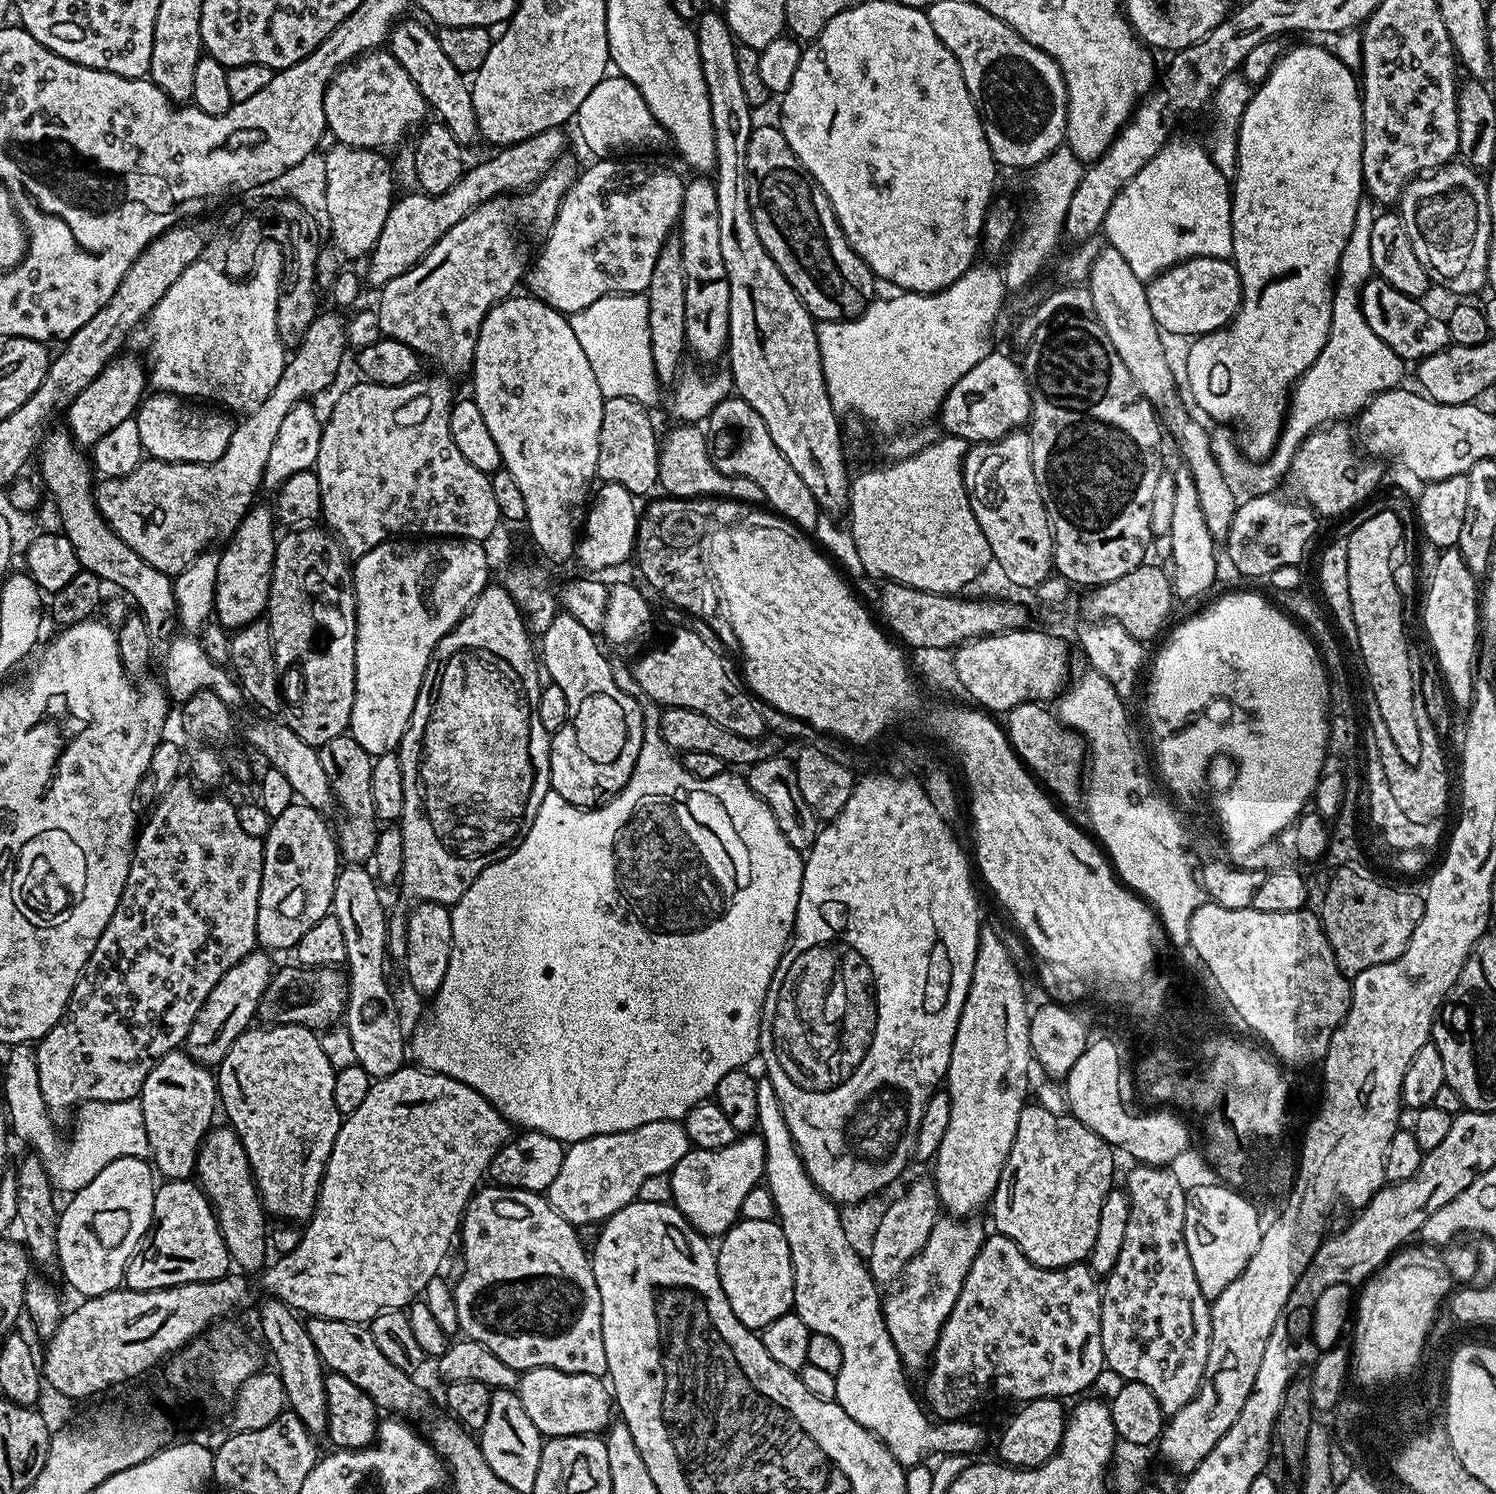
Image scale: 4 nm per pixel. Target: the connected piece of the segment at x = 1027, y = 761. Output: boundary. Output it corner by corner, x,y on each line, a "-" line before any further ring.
1040,702
1011,708
1006,713
1008,740
1024,767
1061,805
1079,805
1086,784
1086,741
1083,736
1065,728
1049,709
1048,713
1044,708
1047,707

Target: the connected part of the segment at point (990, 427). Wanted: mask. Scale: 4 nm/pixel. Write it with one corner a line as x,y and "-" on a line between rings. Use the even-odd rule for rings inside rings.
999,350
988,353
974,370
962,374
945,394
938,409
938,424
949,436
969,442
1000,440
1011,432
1023,429
1032,419
1032,399
1024,369

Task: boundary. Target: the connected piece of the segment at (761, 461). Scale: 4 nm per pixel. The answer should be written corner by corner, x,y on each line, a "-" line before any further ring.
733,394
728,399
718,402
706,421
708,452
712,455
714,466
727,476
750,478
758,486
762,486
767,507
781,515
789,524
796,525
801,532
812,534
818,518
822,515
816,504
814,494
806,487
806,482
798,478
794,466
782,458
782,450
774,446
774,438
770,438
770,430
766,430
766,422
758,418
754,406

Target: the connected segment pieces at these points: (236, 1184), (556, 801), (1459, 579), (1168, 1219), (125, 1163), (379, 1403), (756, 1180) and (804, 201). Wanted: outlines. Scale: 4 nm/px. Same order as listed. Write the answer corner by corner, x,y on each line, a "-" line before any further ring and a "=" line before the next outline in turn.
231,1126
223,1127
213,1127
205,1136
204,1141
201,1142
194,1176
200,1185
200,1189
207,1194
212,1209
216,1212
216,1221
220,1227
222,1238
226,1242
226,1250
231,1263
235,1267
237,1264
240,1267
237,1269
241,1273
253,1274
252,1272
256,1271
259,1273
265,1267
264,1255
268,1252
268,1240
264,1237
264,1220
266,1221
264,1203
260,1200
260,1191
256,1188
256,1180
252,1176
252,1167
246,1158
246,1150
242,1146
238,1134
=
658,734
647,737
646,743
640,751
640,761
634,766
632,777
626,782
626,786
611,800
595,808
579,808
566,798
562,798
551,790
542,798
542,806
538,806
538,814
530,826
530,830
522,838
519,846
505,858
496,864
486,866
482,874
462,894
462,898
456,904
451,905
452,914
452,953
450,954
450,966
446,966
446,978
442,978
442,986
431,997
432,1009
428,1017
410,1032
410,1056
419,1067
427,1072
437,1072
443,1076
454,1078
482,1094
494,1107
505,1116
509,1124
519,1126
524,1130
541,1132
550,1138
560,1141
567,1146
574,1142
582,1142
586,1138
594,1138
598,1134
610,1134
611,1132
625,1132
634,1130
638,1126
646,1126
646,1122
662,1122
663,1120
683,1121
684,1116
695,1104
702,1103
715,1093
718,1082
726,1074
734,1070
748,1066
753,1059
757,1059
760,1051
760,1015
766,1002
766,994
770,982
774,978
774,970
782,958
784,949
788,947
792,938
792,927
796,921
798,910
798,894
802,890
802,874
804,873
804,856
797,848
786,842
786,834
778,830
778,822
774,814
770,814
770,806
750,790
747,779
743,775
731,776
731,771
726,770
714,778
694,778
682,766
681,761
673,756
671,751
666,750
664,739
=
1445,548
1439,553
1440,556
1436,560
1436,565
1432,568
1432,581
1428,584
1428,593
1424,596
1424,632
1428,635
1428,640
1432,643
1430,648
1431,655
1436,657
1436,663
1440,665
1440,675
1444,678
1444,685
1448,687
1448,695
1455,707
1460,710
1467,709
1468,705
1472,703
1472,691
1474,690
1474,682
1476,676
1474,673
1477,671
1478,663
1476,664
1476,640
1478,644
1478,637
1480,636
1480,600
1478,599
1478,578
1470,570
1470,566
1466,566
1466,562
1462,558
1460,549
=
1137,1163
1132,1167
1134,1168
1128,1172
1128,1184
1126,1183
1128,1205
1130,1206
1130,1218
1126,1222
1126,1238
1122,1238
1122,1250
1118,1250
1118,1262
1114,1262
1114,1270
1102,1284
1102,1295
1100,1298
1102,1350
1104,1351
1106,1368
1114,1371
1115,1374
1120,1374
1121,1378
1126,1382
1133,1380
1142,1386
1146,1386
1146,1390
1150,1390
1150,1394
1154,1394
1154,1398
1158,1398
1158,1406
1163,1410
1165,1417
1169,1417
1178,1410
1182,1410
1182,1406
1186,1406
1186,1402
1190,1402
1190,1398
1194,1398
1194,1394
1202,1382
1202,1374
1206,1370
1206,1354
1208,1353
1208,1343
1210,1342
1210,1330
1212,1329
1212,1310
1210,1302
1204,1297
1201,1288
1198,1286
1198,1278
1194,1278
1194,1265
1190,1263
1190,1250
1186,1250
1186,1238
1184,1237
1184,1219
1186,1218
1185,1190
1178,1184
1177,1179
1174,1178
1171,1167
1152,1167
1149,1164
1142,1163
=
145,1157
118,1158
110,1162
93,1182
88,1182
82,1190
73,1193
66,1208
61,1209
59,1228
56,1231
61,1275
81,1297
101,1296
123,1285
129,1258
136,1252
152,1224
154,1194
157,1189
154,1178
156,1179
155,1171
=
317,1316
311,1317
307,1321
307,1326
310,1342
314,1342
314,1350
318,1350
320,1361
324,1363
325,1369
329,1373
337,1372
344,1378
350,1378
350,1382
354,1382
354,1386
358,1386
358,1390
362,1390
376,1403
377,1409
384,1411
385,1408
388,1411
385,1413
399,1414
401,1417
408,1418
411,1417
411,1412
416,1412
423,1406
424,1396
420,1393
419,1386
412,1381
413,1377
409,1373
398,1370
398,1366
394,1366
394,1362
390,1362
390,1358
386,1358
386,1354
382,1354
382,1350
378,1350
378,1342
374,1342
371,1327
=
756,1134
741,1135
734,1143
722,1150
706,1150
693,1147
672,1168
669,1175
671,1203
676,1205
683,1216
692,1223
693,1228
709,1238
723,1237
724,1233
741,1219
743,1202
747,1195
764,1180
764,1142
=
775,123
753,127
750,146
746,146
746,170
750,174
754,230
758,230
766,254
778,262
778,270
786,274
786,282
794,286
812,319
823,322
861,316
877,295
878,278
850,246
826,194
798,162

